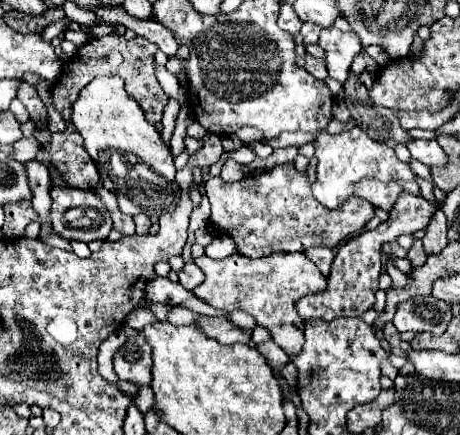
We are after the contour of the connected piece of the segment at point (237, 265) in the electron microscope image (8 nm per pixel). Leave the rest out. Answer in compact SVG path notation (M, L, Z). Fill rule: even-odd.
M233 254L225 260L213 260L209 256L201 256L195 260L195 264L205 274L203 284L193 290L197 298L225 312L235 312L235 310L249 312L261 328L267 328L271 332L273 342L281 346L289 356L301 352L305 342L303 338L305 322L301 322L295 304L303 296L325 290L327 286L327 278L317 270L317 266L305 254L271 254L267 258L257 258L257 260L239 254Z

